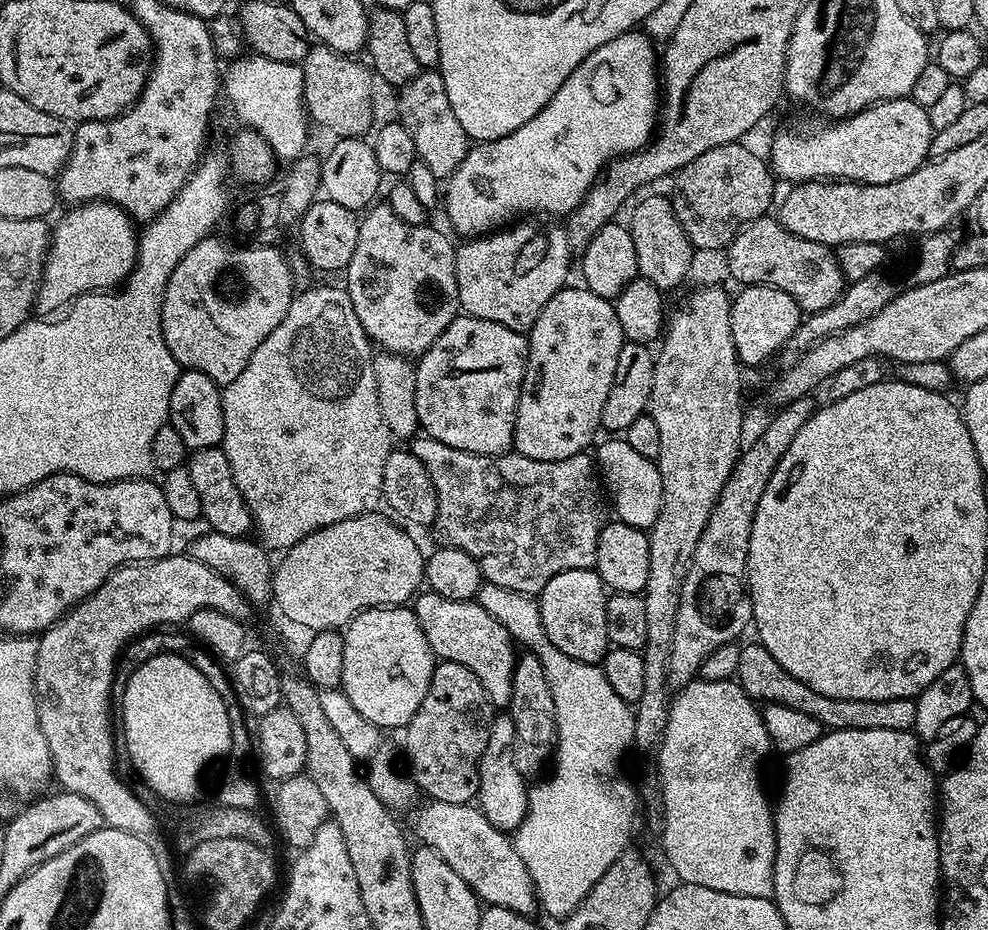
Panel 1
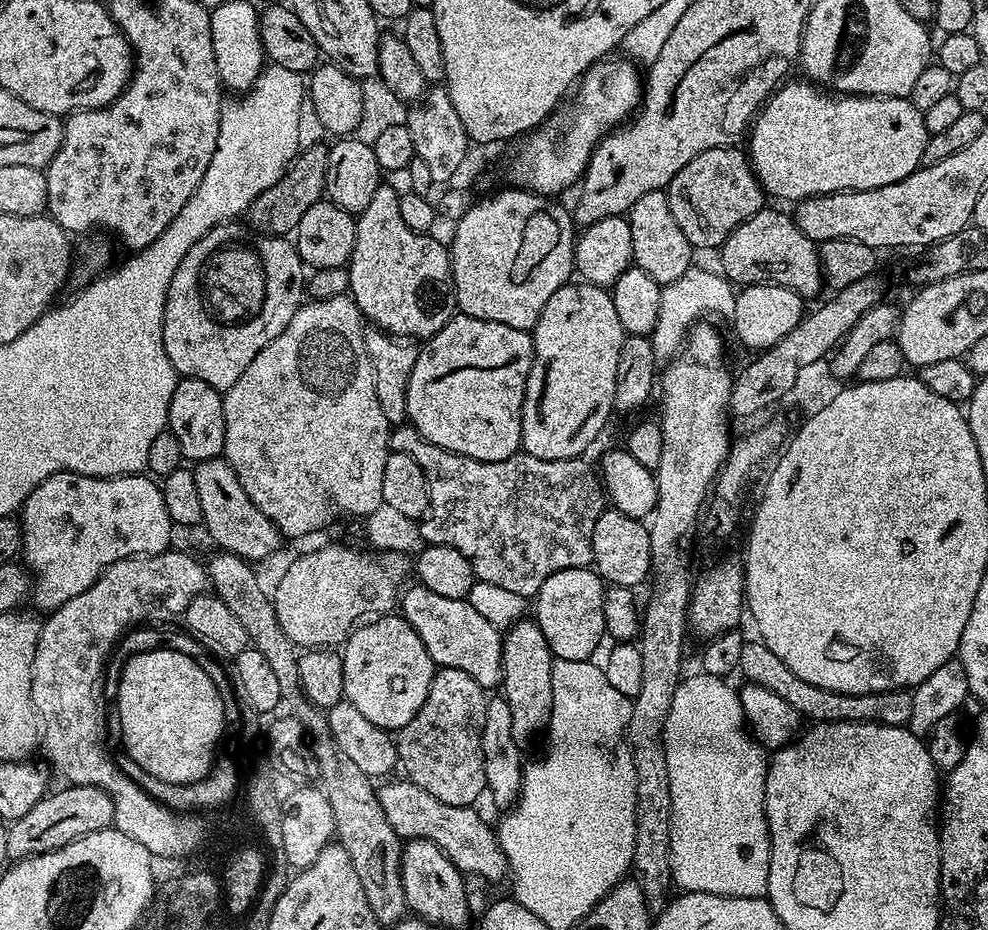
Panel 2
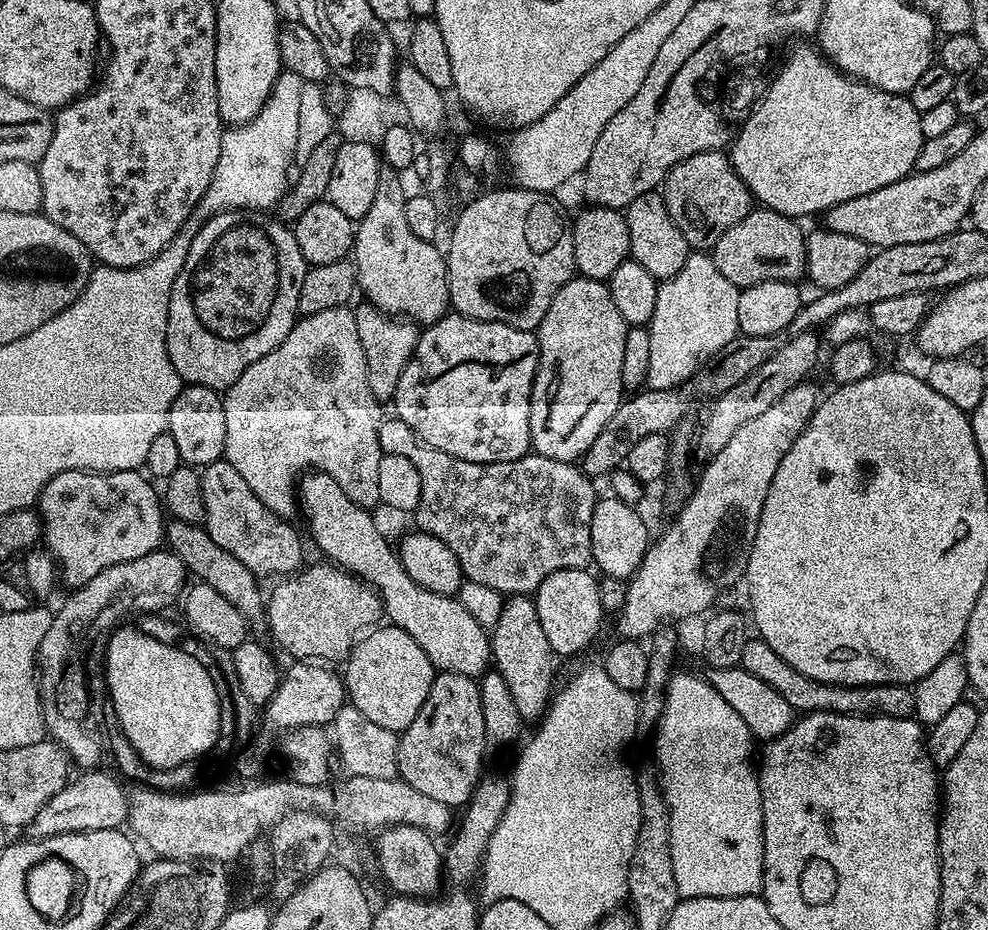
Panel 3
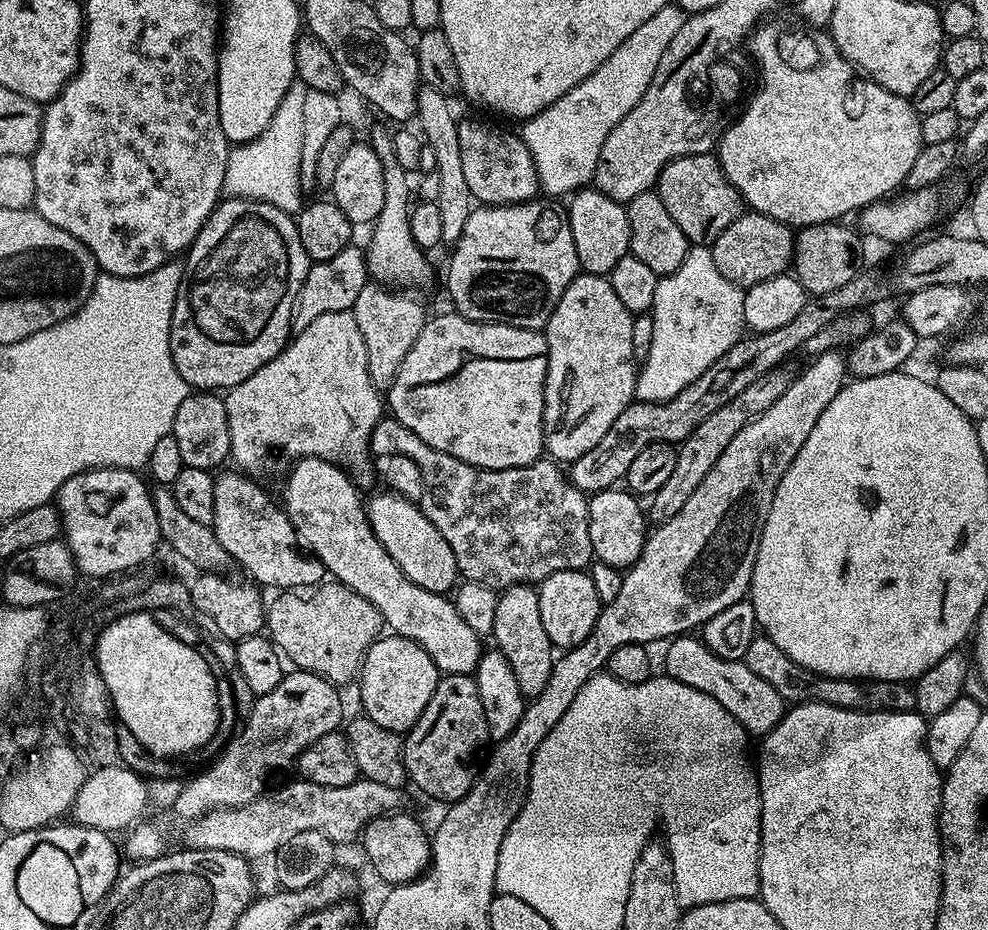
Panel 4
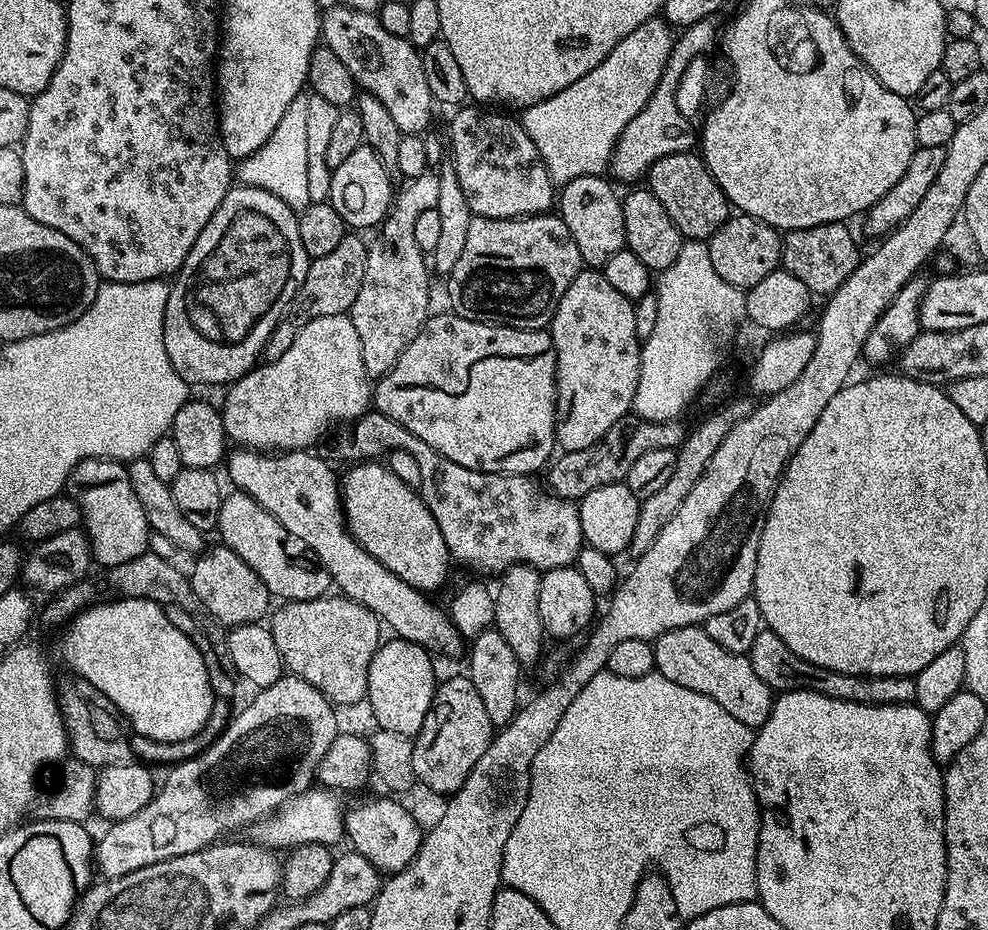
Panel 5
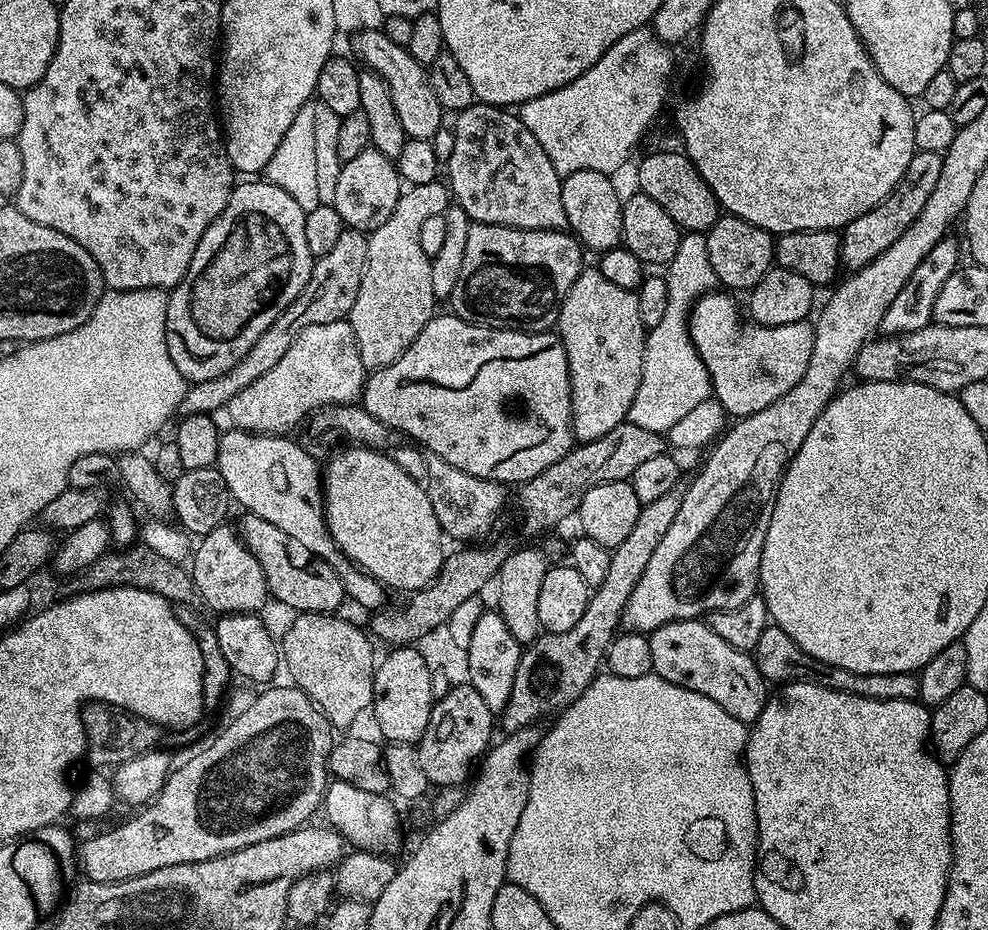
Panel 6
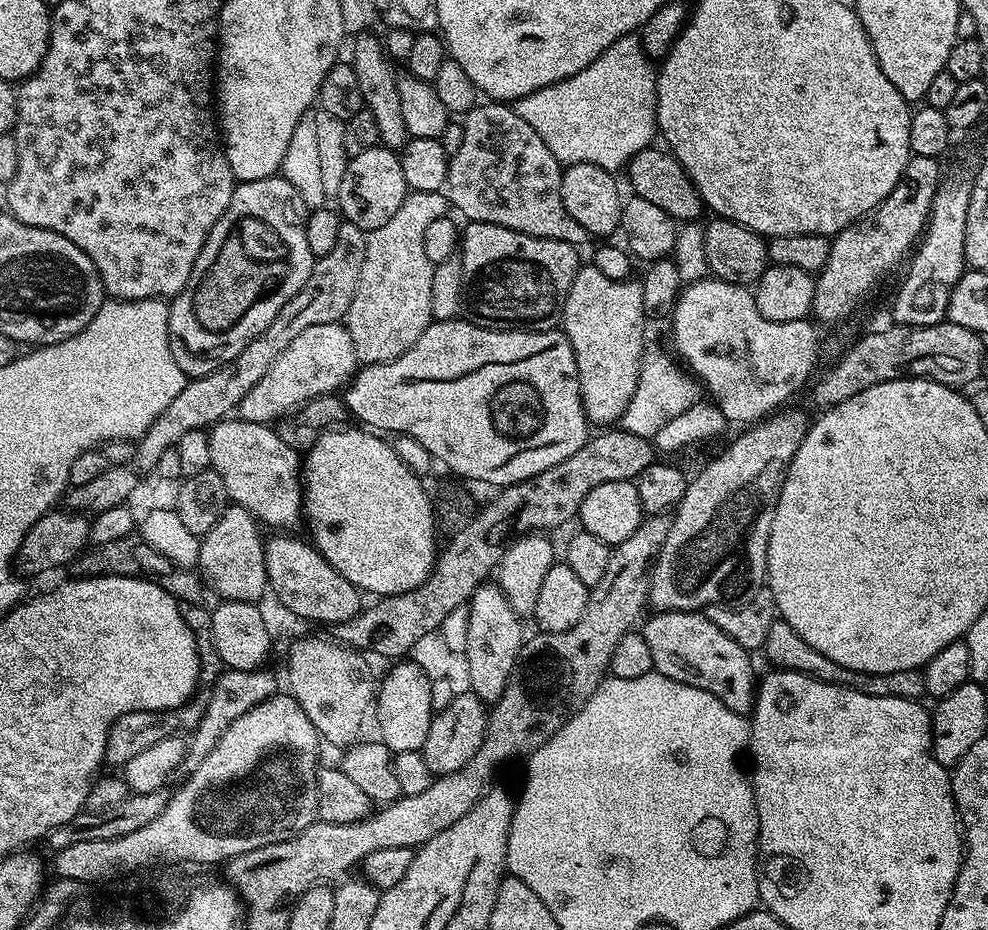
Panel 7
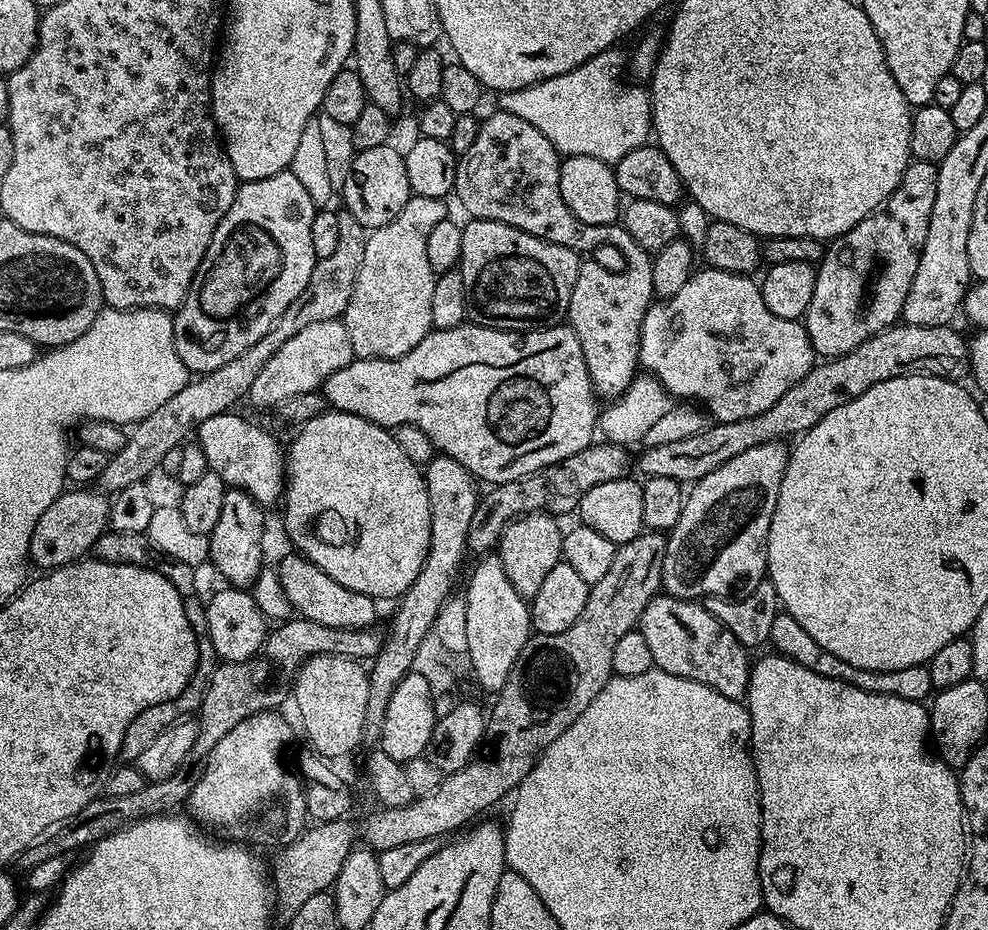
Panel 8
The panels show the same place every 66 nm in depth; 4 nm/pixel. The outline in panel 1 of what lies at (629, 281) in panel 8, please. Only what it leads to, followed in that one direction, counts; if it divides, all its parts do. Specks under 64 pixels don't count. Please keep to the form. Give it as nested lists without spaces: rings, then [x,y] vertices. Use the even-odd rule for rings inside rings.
[[[565,286],[560,288],[558,294],[554,294],[554,298],[550,298],[550,302],[546,302],[546,306],[542,306],[542,314],[538,314],[538,322],[534,322],[532,331],[527,333],[528,361],[522,378],[518,406],[516,407],[516,421],[514,422],[514,438],[512,442],[515,451],[519,452],[521,456],[534,458],[542,462],[554,462],[562,458],[570,458],[574,454],[585,451],[589,447],[587,444],[595,438],[596,431],[601,431],[602,406],[606,406],[606,398],[610,395],[610,386],[614,382],[614,370],[618,370],[618,354],[622,350],[624,343],[626,343],[622,334],[622,326],[618,326],[615,303],[606,298],[598,298],[598,294],[594,294],[589,288],[583,286],[572,287]]]

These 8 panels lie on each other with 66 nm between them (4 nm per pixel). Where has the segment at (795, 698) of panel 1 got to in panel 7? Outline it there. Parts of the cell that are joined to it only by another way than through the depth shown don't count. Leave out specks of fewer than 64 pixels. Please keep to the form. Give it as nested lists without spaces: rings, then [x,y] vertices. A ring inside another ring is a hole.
[[[779,618],[770,626],[770,634],[766,634],[762,655],[772,663],[769,665],[773,669],[794,670],[806,674],[810,678],[818,678],[822,682],[853,688],[862,694],[893,696],[894,698],[906,698],[915,701],[919,701],[925,695],[924,674],[921,669],[894,670],[894,674],[866,674],[858,670],[850,670],[846,666],[838,666],[838,662],[826,658],[826,654],[818,654],[818,650],[814,650],[814,646],[810,646],[810,642],[806,642],[798,635],[798,630],[794,630],[794,626],[790,626],[786,621]]]

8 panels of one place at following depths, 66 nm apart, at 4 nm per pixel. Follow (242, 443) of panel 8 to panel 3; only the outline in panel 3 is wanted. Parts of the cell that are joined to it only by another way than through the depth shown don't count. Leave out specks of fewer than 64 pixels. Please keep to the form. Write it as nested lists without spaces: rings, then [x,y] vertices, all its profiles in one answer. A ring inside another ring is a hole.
[[[309,471],[300,477],[298,481],[298,504],[302,509],[302,516],[308,519],[308,528],[312,531],[312,540],[325,552],[327,559],[338,568],[344,568],[353,576],[360,577],[366,584],[372,585],[384,603],[384,616],[395,627],[404,628],[422,650],[426,650],[426,658],[430,658],[433,669],[440,672],[453,672],[454,674],[466,674],[473,678],[479,678],[489,671],[492,658],[492,646],[489,633],[479,624],[475,618],[466,611],[466,606],[460,604],[456,596],[443,596],[434,594],[422,586],[418,586],[404,573],[404,567],[400,564],[399,555],[388,545],[386,537],[380,533],[376,525],[373,513],[367,508],[358,506],[334,478],[325,472]]]

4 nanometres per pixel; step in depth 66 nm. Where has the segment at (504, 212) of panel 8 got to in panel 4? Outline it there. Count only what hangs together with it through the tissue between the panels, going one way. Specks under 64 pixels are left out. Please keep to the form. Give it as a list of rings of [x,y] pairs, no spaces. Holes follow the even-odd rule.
[[[480,120],[458,122],[458,146],[462,170],[473,199],[481,205],[519,204],[533,199],[540,190],[536,167],[525,142],[515,132],[508,132]]]

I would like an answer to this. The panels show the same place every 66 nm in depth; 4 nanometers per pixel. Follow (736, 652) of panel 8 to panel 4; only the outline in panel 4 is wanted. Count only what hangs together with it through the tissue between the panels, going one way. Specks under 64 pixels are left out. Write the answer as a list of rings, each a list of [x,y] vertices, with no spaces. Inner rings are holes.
[[[696,634],[675,637],[668,646],[664,652],[663,671],[666,675],[686,686],[694,686],[694,690],[702,690],[702,694],[710,694],[710,698],[722,702],[722,706],[734,714],[745,732],[762,738],[774,730],[778,722],[782,722],[786,711],[786,701],[782,694],[778,694],[770,682],[758,678],[758,674],[754,674],[754,670],[750,670],[750,666],[746,666],[743,660],[718,658],[718,654],[708,649],[703,639]]]

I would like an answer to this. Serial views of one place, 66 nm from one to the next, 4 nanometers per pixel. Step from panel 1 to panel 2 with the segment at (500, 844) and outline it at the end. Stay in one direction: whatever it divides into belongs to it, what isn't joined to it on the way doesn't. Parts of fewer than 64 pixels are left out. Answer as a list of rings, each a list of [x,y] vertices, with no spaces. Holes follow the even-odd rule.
[[[411,782],[403,783],[379,785],[378,788],[380,812],[386,814],[386,822],[394,826],[401,838],[405,841],[434,842],[434,846],[438,846],[448,855],[455,868],[469,877],[481,876],[484,880],[500,880],[509,875],[508,859],[506,854],[502,854],[497,829],[493,825],[491,828],[475,812],[475,807],[450,806],[446,802],[438,802],[434,794],[426,794],[422,786]]]

